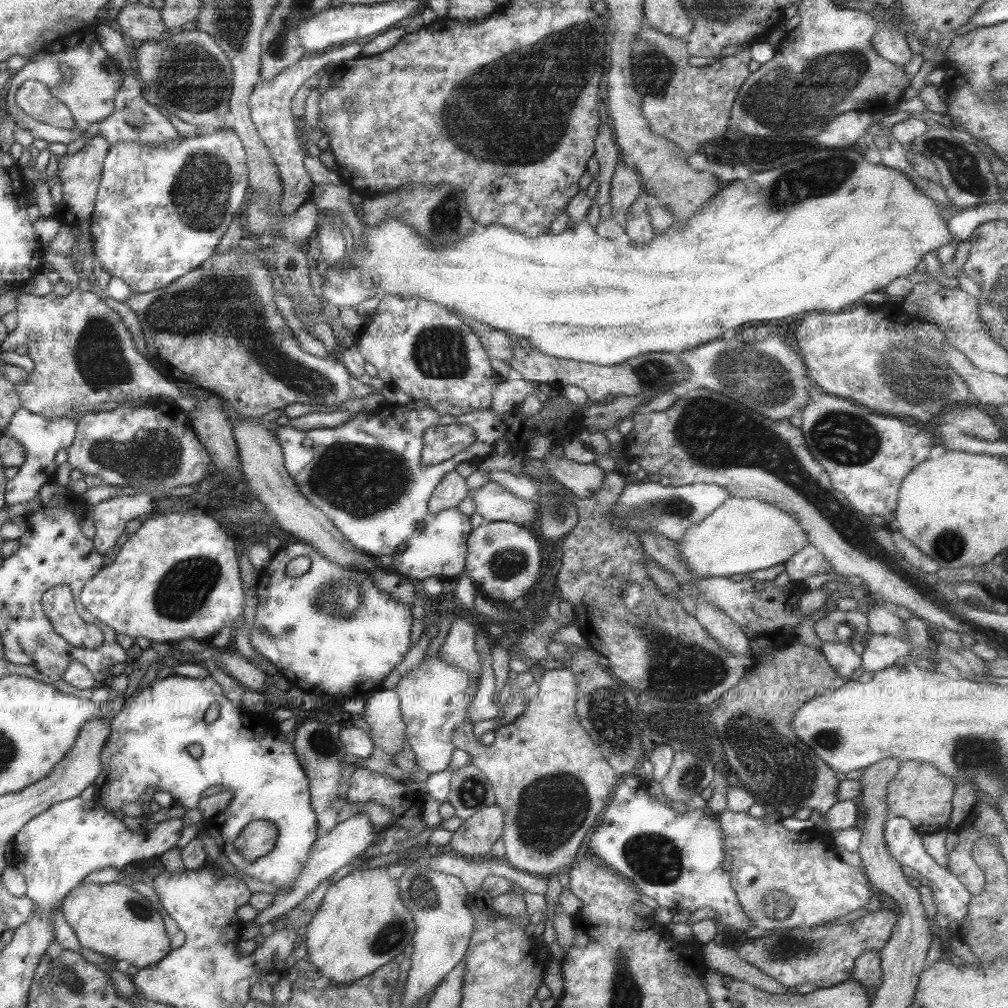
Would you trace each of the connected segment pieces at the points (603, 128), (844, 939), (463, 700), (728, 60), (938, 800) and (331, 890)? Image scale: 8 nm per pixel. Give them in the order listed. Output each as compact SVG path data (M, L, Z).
M600 123L596 129L596 138L593 142L593 156L599 163L598 192L595 198L592 199L593 204L598 207L610 202L610 181L614 172L614 167L618 161L619 152L611 126L606 123Z
M879 909L842 924L775 929L771 935L745 940L736 952L741 960L791 991L804 982L813 982L817 989L829 988L851 978L853 961L859 954L879 952L883 948L891 935L895 919L897 916L891 911Z
M438 652L430 658L424 654L415 669L409 670L396 683L393 690L399 699L399 713L405 723L405 741L411 747L416 764L423 772L430 775L448 767L451 754L455 750L451 743L451 734L457 726L469 722L467 704L474 698L477 682L463 669L442 662Z
M645 24L631 43L631 68L647 72L631 72L633 88L641 96L641 116L648 130L672 143L680 154L690 158L709 140L722 136L727 129L730 108L741 83L749 76L748 48L721 57L704 67L689 65L685 41L663 34Z
M911 760L900 762L895 775L887 782L885 804L890 816L909 821L919 836L937 833L946 830L954 786L953 779L945 777L931 764Z
M387 866L363 871L355 868L355 871L345 874L327 888L313 918L306 926L304 938L305 958L316 966L316 975L323 975L333 983L347 984L371 974L379 966L393 960L397 954L408 950L414 930L413 919L409 909L400 900L397 880L389 876L387 869Z

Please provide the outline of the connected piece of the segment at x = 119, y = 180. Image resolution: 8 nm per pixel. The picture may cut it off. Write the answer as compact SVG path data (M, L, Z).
M229 128L207 136L181 136L162 146L111 144L103 158L94 208L88 220L93 256L104 271L123 280L135 293L167 286L213 254L226 226L245 204L247 182L245 153L238 136Z

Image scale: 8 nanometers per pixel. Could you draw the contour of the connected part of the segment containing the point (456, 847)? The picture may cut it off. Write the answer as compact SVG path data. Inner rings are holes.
M494 804L477 810L453 831L447 850L466 858L489 857L491 845L502 836L503 815Z

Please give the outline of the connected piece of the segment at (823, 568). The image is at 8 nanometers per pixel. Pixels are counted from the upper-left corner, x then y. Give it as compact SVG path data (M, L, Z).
M803 545L803 548L792 554L784 563L784 573L791 581L802 582L804 578L815 574L827 574L829 563L823 555L811 545Z

